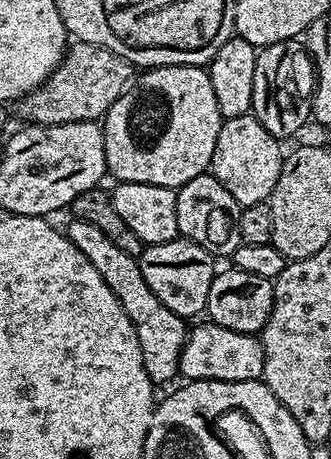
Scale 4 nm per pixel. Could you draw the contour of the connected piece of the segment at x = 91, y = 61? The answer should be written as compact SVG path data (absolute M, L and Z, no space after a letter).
M73 42L64 53L64 60L57 65L54 73L34 88L30 94L19 100L20 115L29 124L60 126L68 122L90 122L103 120L104 114L122 97L134 78L130 61L118 57L105 47Z

